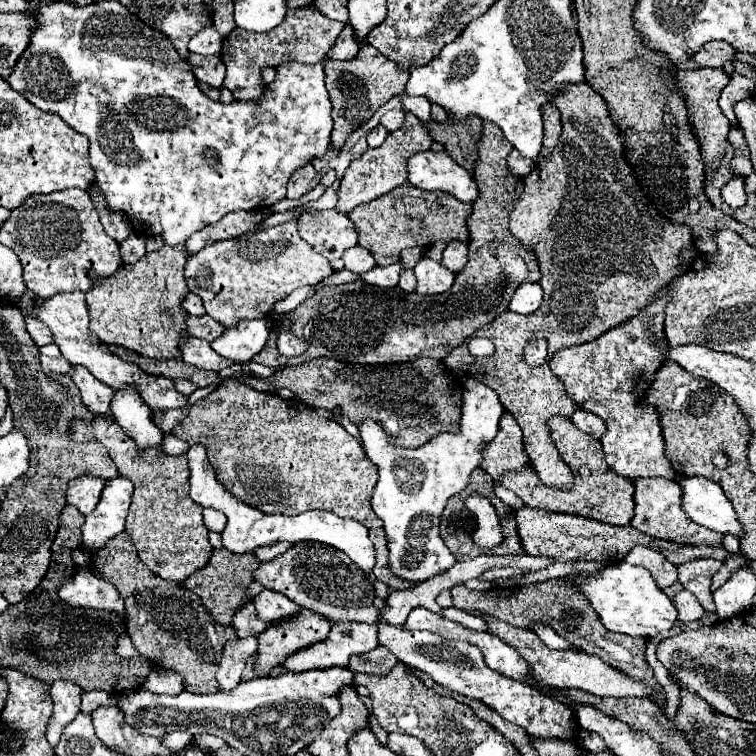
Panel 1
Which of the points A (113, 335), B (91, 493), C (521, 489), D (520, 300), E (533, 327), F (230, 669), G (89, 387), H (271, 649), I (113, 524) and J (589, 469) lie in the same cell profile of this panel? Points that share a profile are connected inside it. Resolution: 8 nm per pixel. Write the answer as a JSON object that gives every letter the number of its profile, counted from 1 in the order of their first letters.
{"A":1,"B":2,"C":3,"D":4,"E":5,"F":6,"G":7,"H":8,"I":9,"J":3}

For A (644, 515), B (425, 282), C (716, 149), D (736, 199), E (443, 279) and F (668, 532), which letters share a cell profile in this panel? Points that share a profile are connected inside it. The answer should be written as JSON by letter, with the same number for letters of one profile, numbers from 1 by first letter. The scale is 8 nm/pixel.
{"A":1,"B":2,"C":3,"D":4,"E":2,"F":1}

